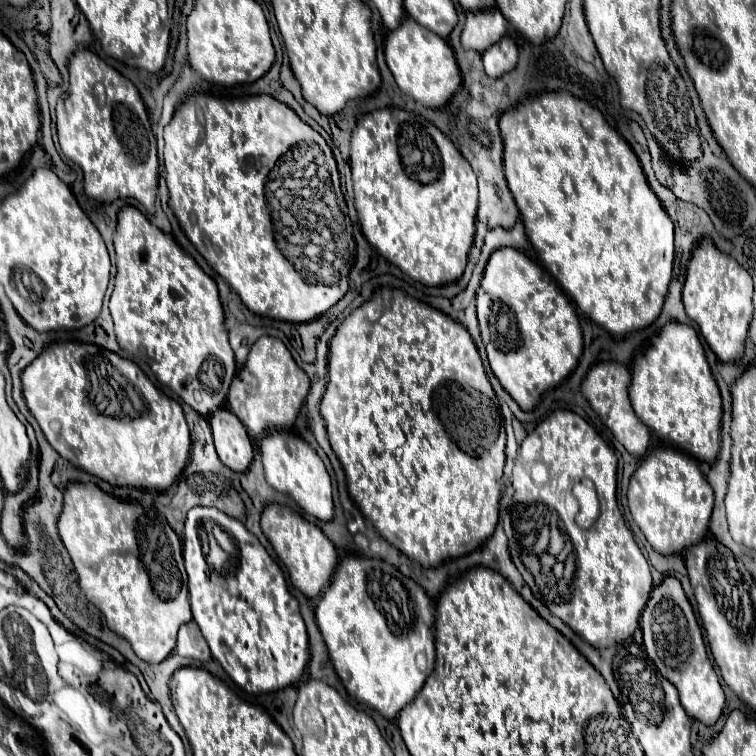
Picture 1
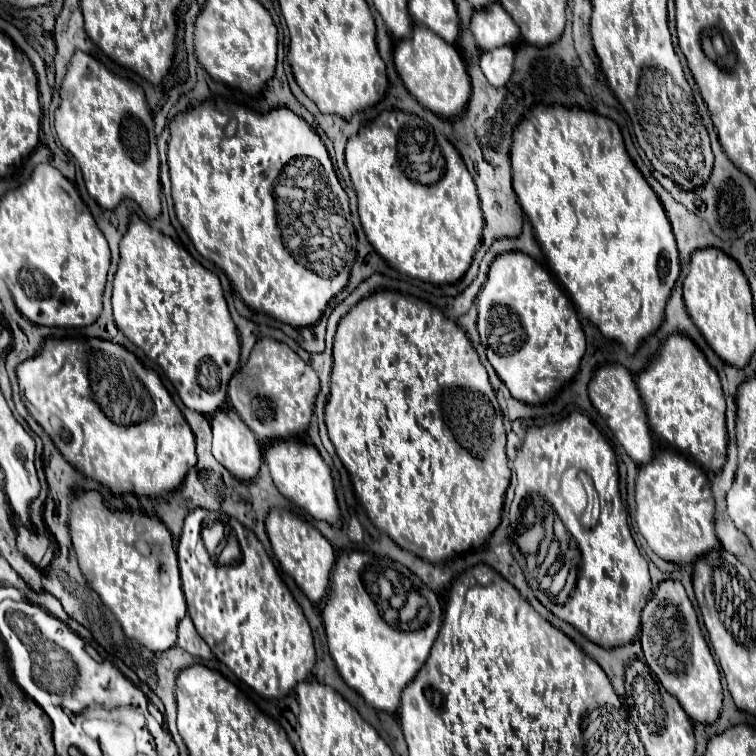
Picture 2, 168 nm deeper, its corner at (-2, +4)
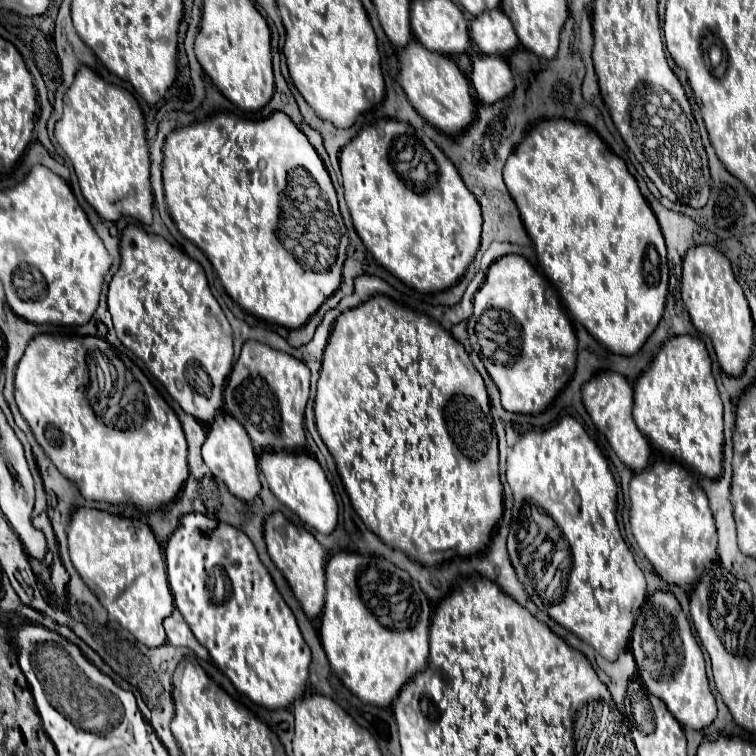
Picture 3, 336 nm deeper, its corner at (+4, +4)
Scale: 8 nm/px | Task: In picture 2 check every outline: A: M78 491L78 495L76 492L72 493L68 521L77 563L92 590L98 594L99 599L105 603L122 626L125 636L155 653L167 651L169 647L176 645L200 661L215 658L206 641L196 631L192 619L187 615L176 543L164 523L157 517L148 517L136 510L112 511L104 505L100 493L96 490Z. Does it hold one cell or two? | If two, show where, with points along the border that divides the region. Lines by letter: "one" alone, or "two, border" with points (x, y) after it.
A: two, border (186, 613), (176, 625), (176, 644)

